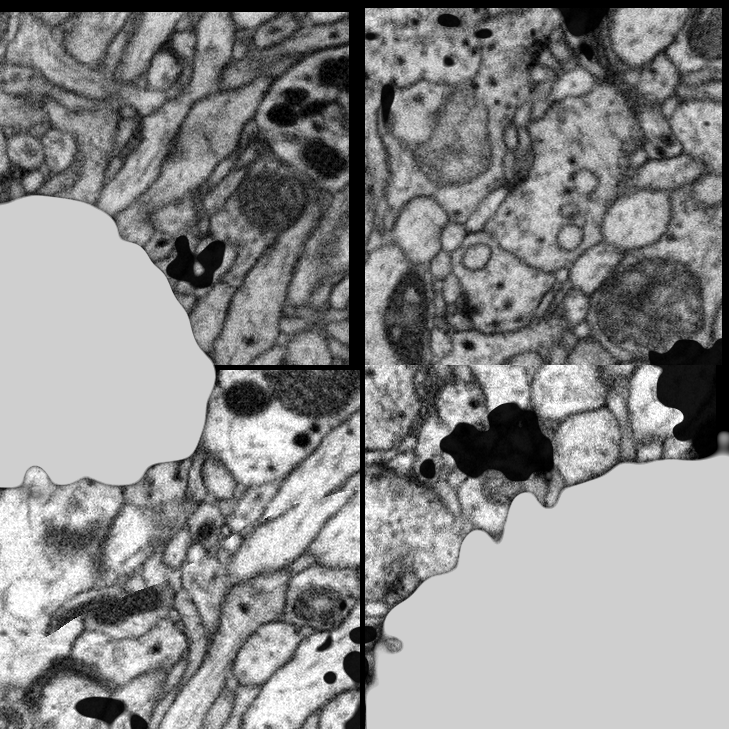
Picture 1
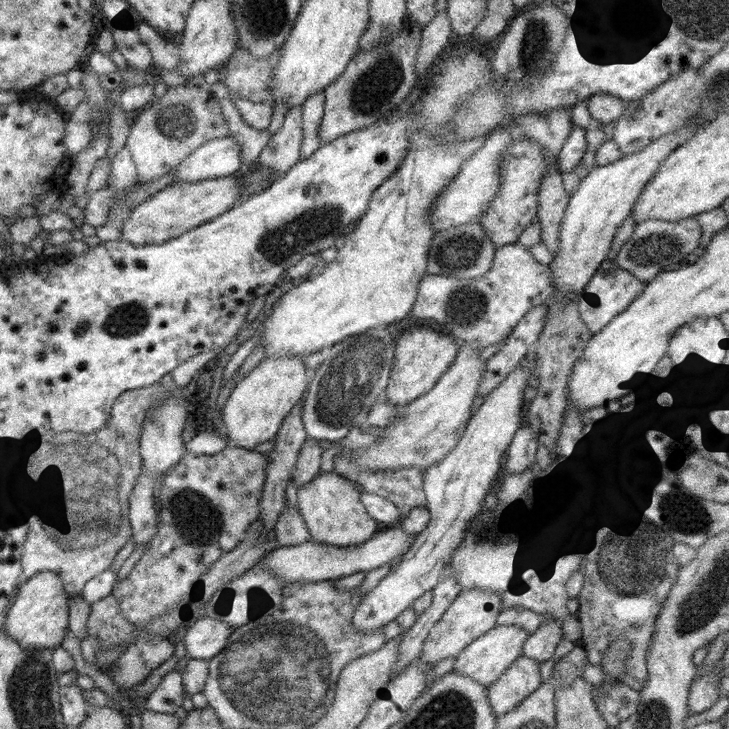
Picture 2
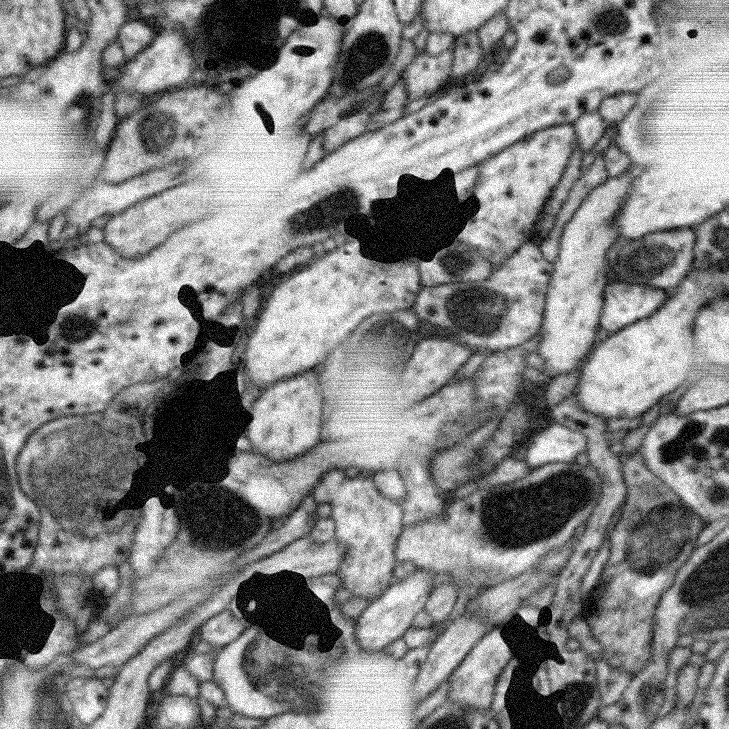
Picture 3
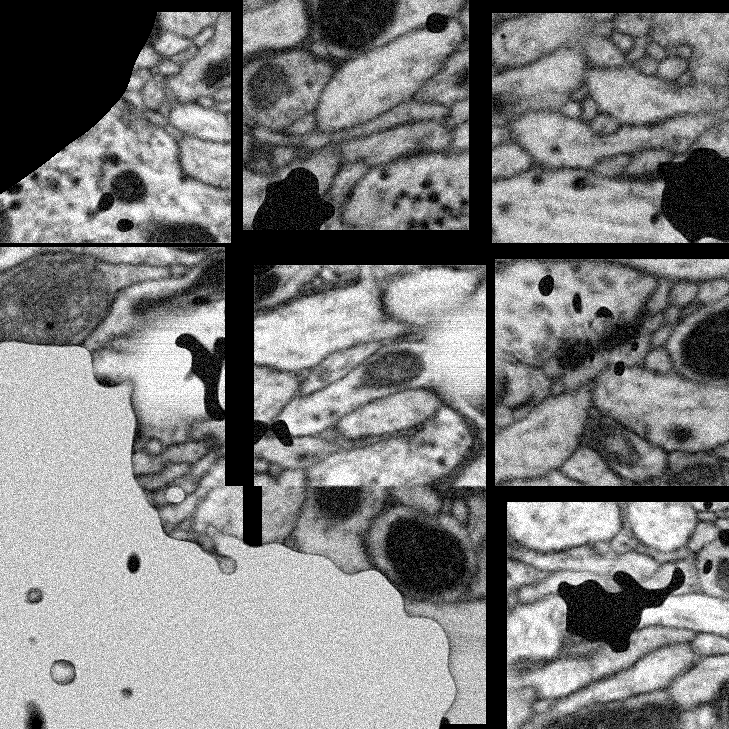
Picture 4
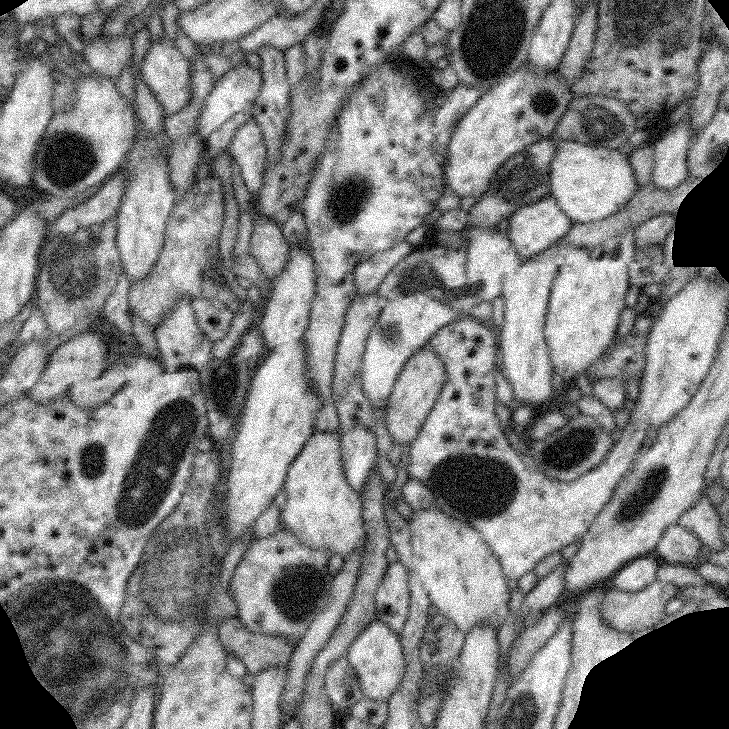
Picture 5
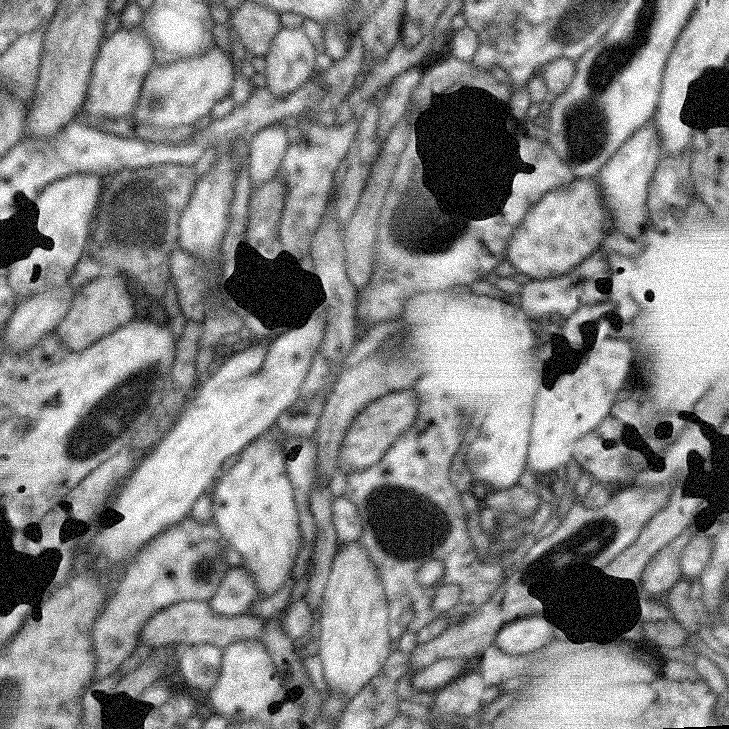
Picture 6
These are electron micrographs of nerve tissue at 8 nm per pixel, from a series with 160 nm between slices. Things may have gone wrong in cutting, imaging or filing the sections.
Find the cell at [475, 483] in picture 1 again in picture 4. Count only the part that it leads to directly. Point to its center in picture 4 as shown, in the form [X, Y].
[273, 93]

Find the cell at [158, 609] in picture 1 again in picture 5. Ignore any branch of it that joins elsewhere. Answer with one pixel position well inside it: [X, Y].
[368, 274]

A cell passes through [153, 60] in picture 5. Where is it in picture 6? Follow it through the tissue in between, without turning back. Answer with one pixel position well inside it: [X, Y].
[291, 59]

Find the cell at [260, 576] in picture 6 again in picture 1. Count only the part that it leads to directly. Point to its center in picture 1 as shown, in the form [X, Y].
[647, 22]

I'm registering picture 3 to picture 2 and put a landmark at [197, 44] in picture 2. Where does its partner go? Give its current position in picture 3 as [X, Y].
[186, 41]

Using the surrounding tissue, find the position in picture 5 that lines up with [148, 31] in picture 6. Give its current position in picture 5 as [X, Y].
[35, 112]

